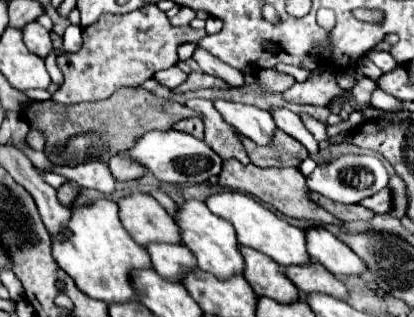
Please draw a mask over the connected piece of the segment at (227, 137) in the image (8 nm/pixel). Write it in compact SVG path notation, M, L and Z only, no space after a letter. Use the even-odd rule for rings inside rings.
M193 98L185 102L187 108L201 112L203 114L203 124L205 124L205 144L209 148L213 148L215 152L219 152L219 156L223 160L229 158L237 158L241 164L249 162L249 156L243 148L243 144L239 142L239 134L235 128L231 128L231 124L227 124L219 112L213 108L211 100L201 100L201 98Z

